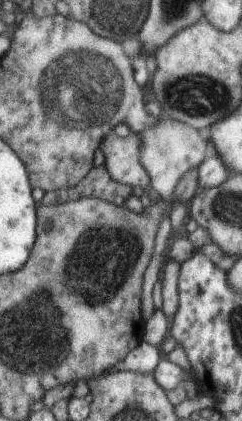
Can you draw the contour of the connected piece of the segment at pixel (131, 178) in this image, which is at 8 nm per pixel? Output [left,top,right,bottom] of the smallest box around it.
[100,133,149,189]

